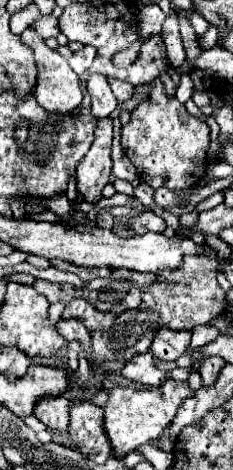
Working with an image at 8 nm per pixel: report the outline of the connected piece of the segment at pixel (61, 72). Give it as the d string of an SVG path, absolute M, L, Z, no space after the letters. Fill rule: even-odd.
M25 29L23 31L23 41L33 49L35 53L35 63L37 63L37 69L39 69L39 79L37 79L37 87L35 87L35 99L37 103L49 111L49 113L73 113L79 105L81 105L81 83L79 83L79 77L75 73L71 73L71 67L67 63L65 57L61 57L57 51L49 49L45 45L45 39L41 39L35 29Z

